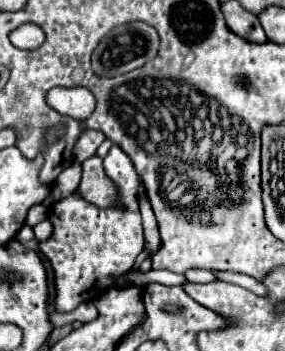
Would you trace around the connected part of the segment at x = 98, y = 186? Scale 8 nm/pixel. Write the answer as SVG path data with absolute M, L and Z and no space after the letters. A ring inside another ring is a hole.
M89 157L87 161L81 163L82 177L79 183L79 193L97 207L109 207L111 203L117 201L117 191L107 179L103 171L103 160L101 157Z

